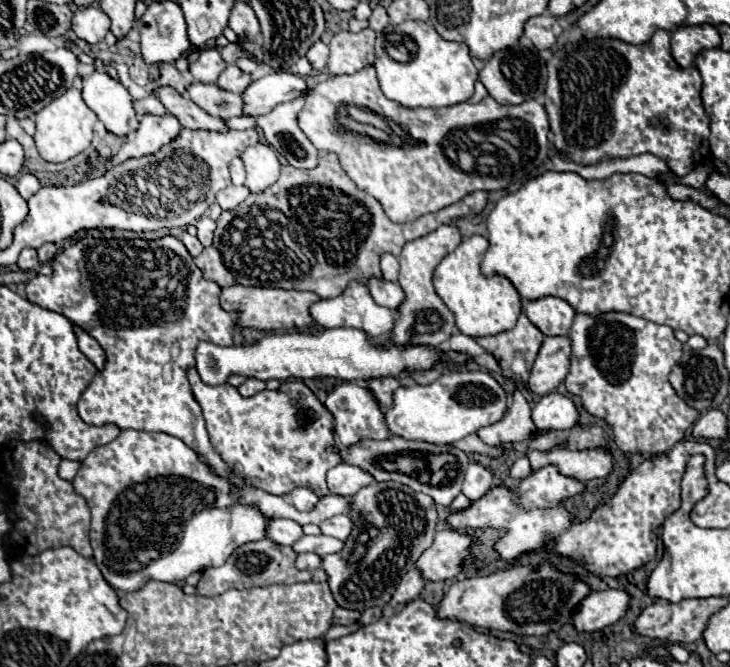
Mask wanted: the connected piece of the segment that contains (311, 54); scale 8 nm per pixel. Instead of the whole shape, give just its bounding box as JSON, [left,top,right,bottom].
[306,40,328,70]

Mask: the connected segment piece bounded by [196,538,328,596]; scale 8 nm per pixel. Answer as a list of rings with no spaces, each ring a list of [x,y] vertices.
[[[260,540],[260,542],[248,542],[232,552],[232,556],[226,560],[226,564],[218,568],[208,568],[202,572],[202,578],[198,582],[198,594],[200,596],[218,596],[230,588],[254,588],[254,586],[270,586],[270,584],[296,584],[296,582],[326,582],[328,576],[322,568],[318,570],[298,570],[294,566],[294,550],[274,544],[272,540]]]

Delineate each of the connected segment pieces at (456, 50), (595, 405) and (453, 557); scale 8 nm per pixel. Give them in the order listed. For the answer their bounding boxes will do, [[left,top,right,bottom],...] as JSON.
[[374,20,478,108],[564,312,698,454],[416,530,474,580]]

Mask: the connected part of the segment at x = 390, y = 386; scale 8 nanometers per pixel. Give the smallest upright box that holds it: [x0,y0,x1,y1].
[368,378,402,410]

